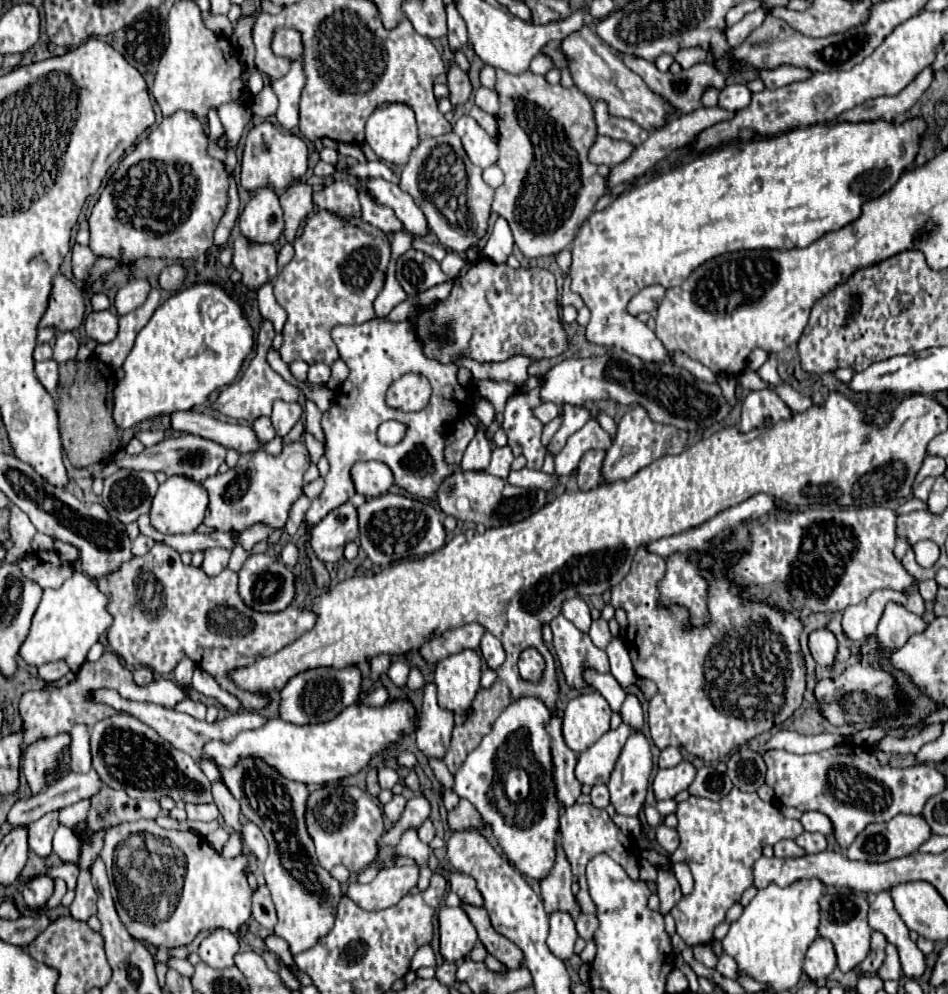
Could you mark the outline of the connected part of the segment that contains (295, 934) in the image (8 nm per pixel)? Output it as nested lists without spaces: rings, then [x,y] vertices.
[[[242,759],[232,769],[218,769],[230,793],[238,799],[242,815],[256,823],[268,841],[270,851],[262,865],[262,873],[278,911],[274,935],[288,941],[292,955],[302,953],[330,933],[336,921],[338,901],[342,899],[340,883],[326,869],[322,869],[316,859],[314,843],[306,833],[306,785],[284,779],[276,769],[260,759]]]

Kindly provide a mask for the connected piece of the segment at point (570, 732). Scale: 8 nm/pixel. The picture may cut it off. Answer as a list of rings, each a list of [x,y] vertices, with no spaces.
[[[598,691],[582,693],[568,701],[562,715],[562,735],[574,753],[594,745],[610,729],[612,709]]]

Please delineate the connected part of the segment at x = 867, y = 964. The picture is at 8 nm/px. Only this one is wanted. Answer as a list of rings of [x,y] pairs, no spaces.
[[[874,931],[874,933],[872,933],[872,947],[870,947],[870,953],[868,953],[868,957],[866,957],[854,971],[856,971],[858,975],[864,973],[864,971],[876,973],[876,971],[880,969],[884,957],[886,957],[886,937],[884,937],[882,933]]]

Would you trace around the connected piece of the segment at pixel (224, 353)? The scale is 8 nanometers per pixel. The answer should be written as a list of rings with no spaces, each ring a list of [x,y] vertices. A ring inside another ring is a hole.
[[[202,283],[174,293],[138,333],[122,365],[124,377],[114,387],[114,423],[128,429],[150,417],[202,405],[212,391],[236,379],[252,345],[252,329],[242,309],[220,287]],[[214,303],[222,303],[226,311],[208,311]]]

